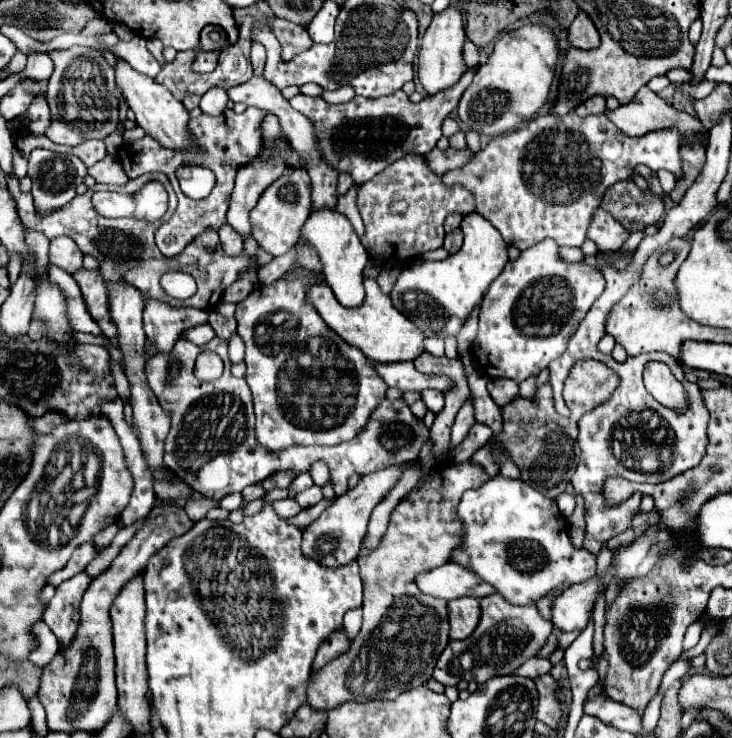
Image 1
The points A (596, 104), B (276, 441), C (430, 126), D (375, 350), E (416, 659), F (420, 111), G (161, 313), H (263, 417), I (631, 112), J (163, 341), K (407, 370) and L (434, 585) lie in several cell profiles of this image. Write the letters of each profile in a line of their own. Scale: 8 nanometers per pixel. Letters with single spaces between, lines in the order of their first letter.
A
B H
C F
D
E
G J
I
K
L

